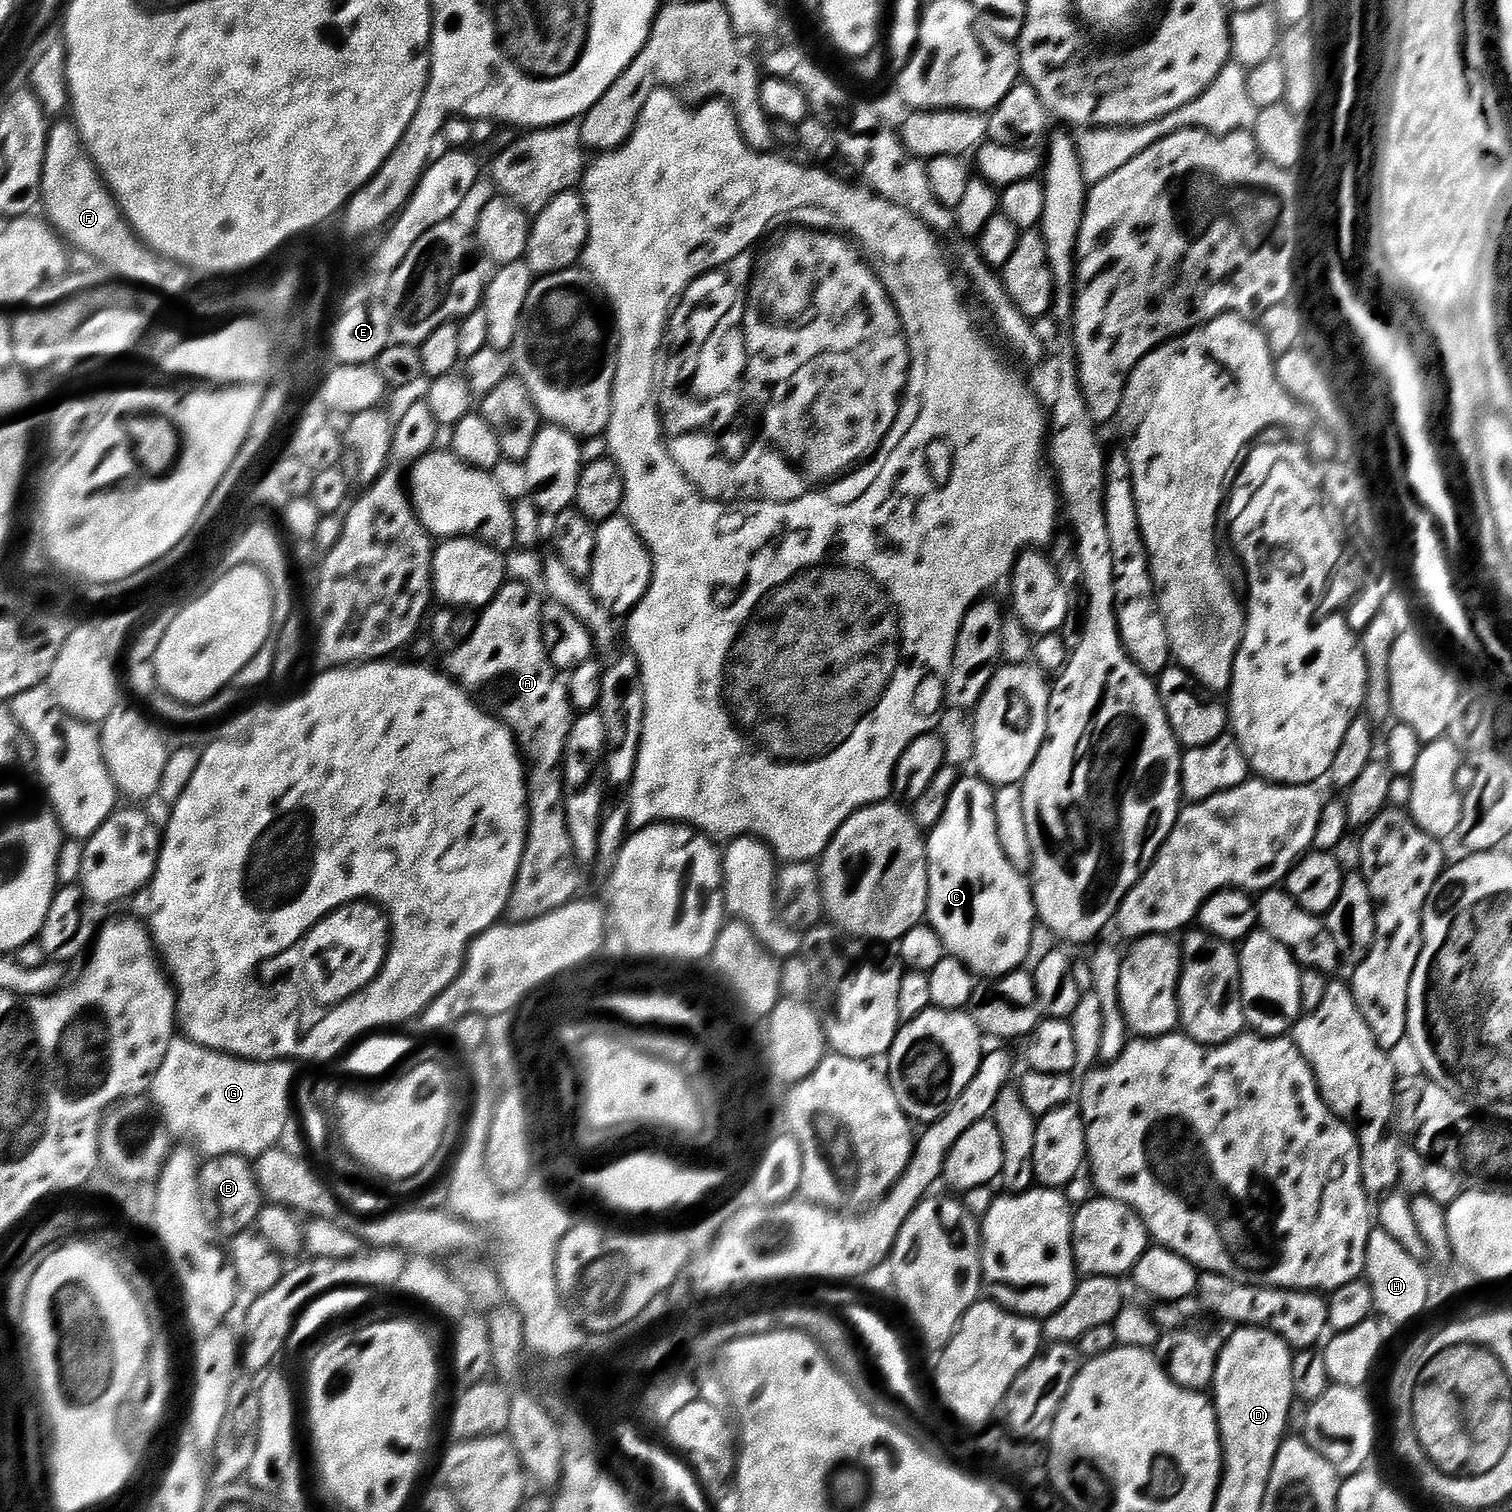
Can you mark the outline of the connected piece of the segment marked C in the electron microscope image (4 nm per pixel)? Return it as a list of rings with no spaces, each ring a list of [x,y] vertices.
[[[961,775],[957,779],[954,790],[950,794],[950,802],[946,802],[946,814],[942,814],[940,821],[931,828],[926,836],[926,847],[928,850],[928,914],[927,923],[936,931],[938,938],[944,944],[945,953],[953,960],[968,967],[968,971],[980,978],[995,978],[1005,976],[1011,972],[1025,967],[1024,959],[1028,956],[1028,951],[1032,948],[1032,931],[1038,928],[1036,904],[1032,901],[1032,889],[1029,881],[1020,873],[1016,867],[1002,854],[1002,846],[998,842],[998,830],[994,822],[994,798],[996,793],[993,785],[979,775]]]

